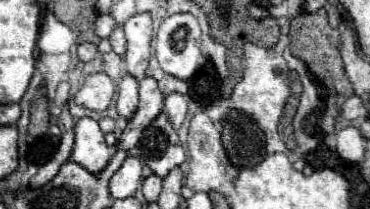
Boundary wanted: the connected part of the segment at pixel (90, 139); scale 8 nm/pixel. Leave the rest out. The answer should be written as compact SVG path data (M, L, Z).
M82 117L74 127L74 149L70 159L82 165L92 175L98 175L116 153L114 147L108 147L104 141L104 133L98 127L98 121L90 117Z

